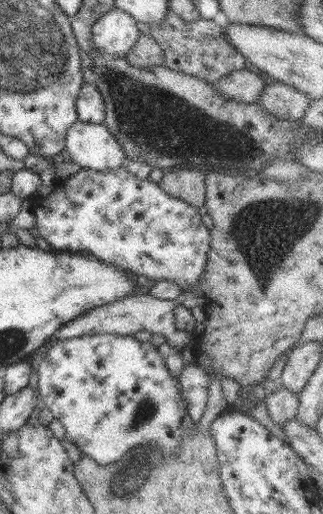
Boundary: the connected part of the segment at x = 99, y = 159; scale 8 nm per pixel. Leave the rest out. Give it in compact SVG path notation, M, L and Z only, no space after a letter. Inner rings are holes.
M77 121L65 135L64 155L81 168L113 171L125 166L125 150L102 124Z

